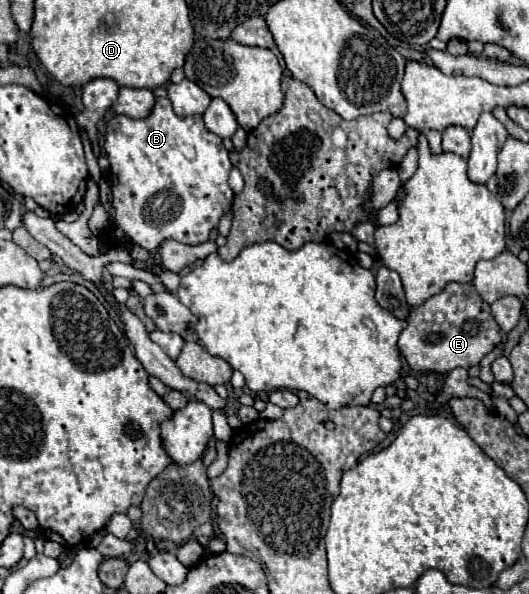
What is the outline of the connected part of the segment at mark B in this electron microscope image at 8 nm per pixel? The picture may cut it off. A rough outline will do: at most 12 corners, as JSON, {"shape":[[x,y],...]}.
{"shape":[[168,98],[106,126],[114,222],[150,250],[230,210],[222,138]]}

